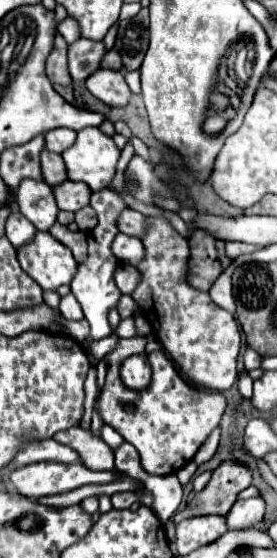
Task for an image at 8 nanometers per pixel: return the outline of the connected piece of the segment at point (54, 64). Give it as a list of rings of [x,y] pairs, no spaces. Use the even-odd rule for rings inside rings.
[[[56,32],[54,36],[54,46],[52,52],[48,54],[46,60],[46,74],[50,82],[60,82],[60,84],[72,84],[70,74],[68,74],[68,62],[66,62],[66,48],[68,44],[64,42],[64,38]]]

